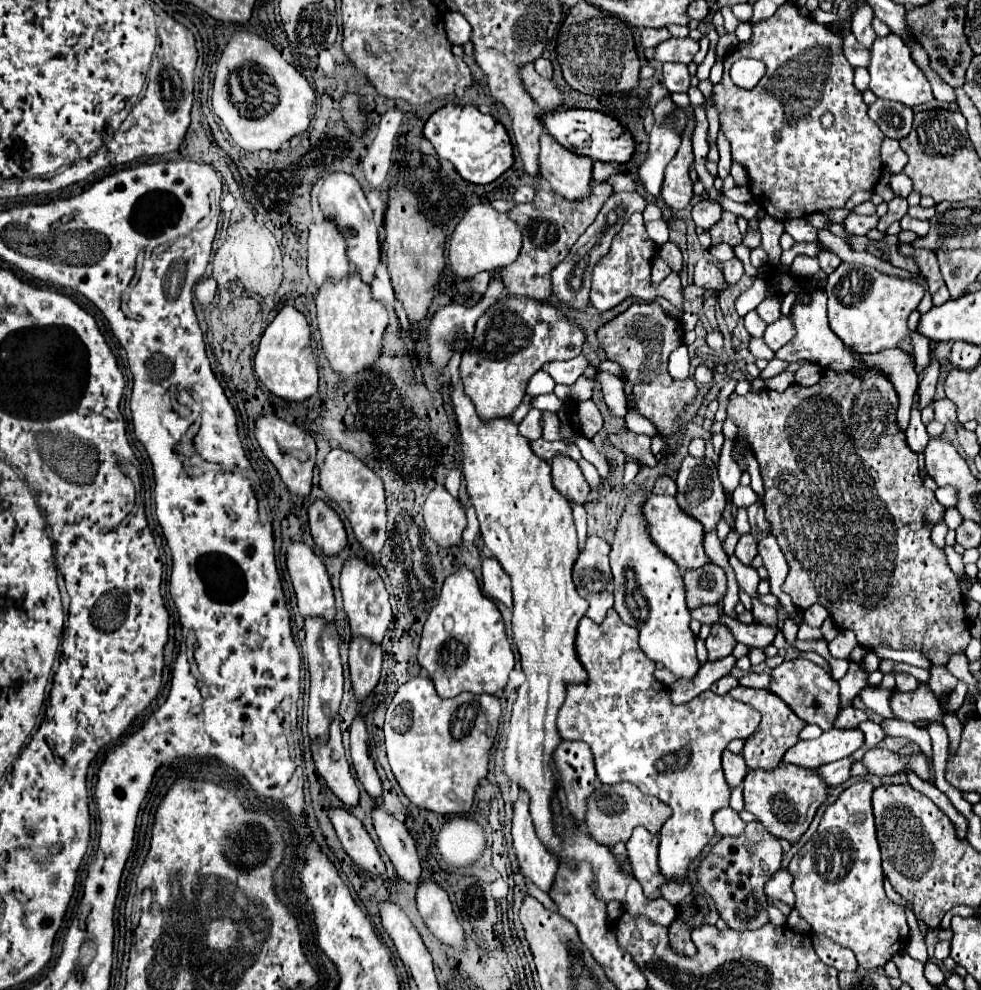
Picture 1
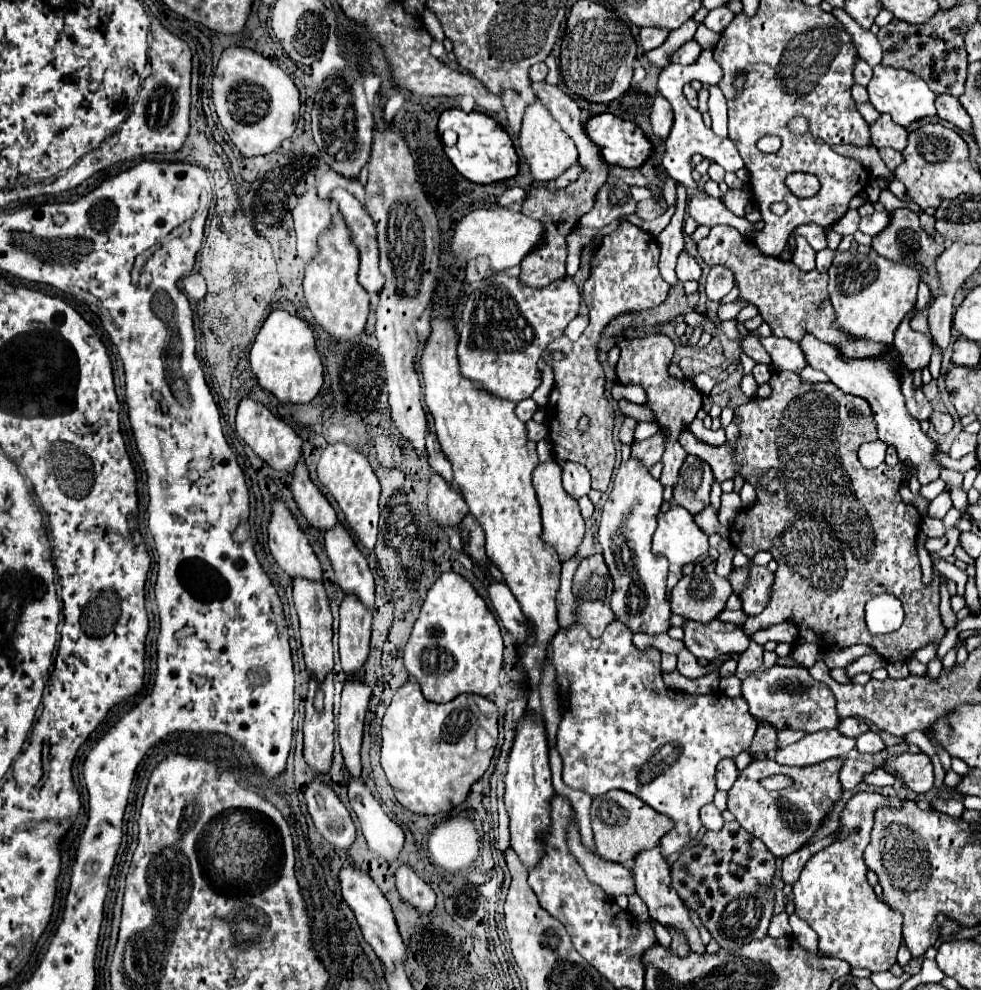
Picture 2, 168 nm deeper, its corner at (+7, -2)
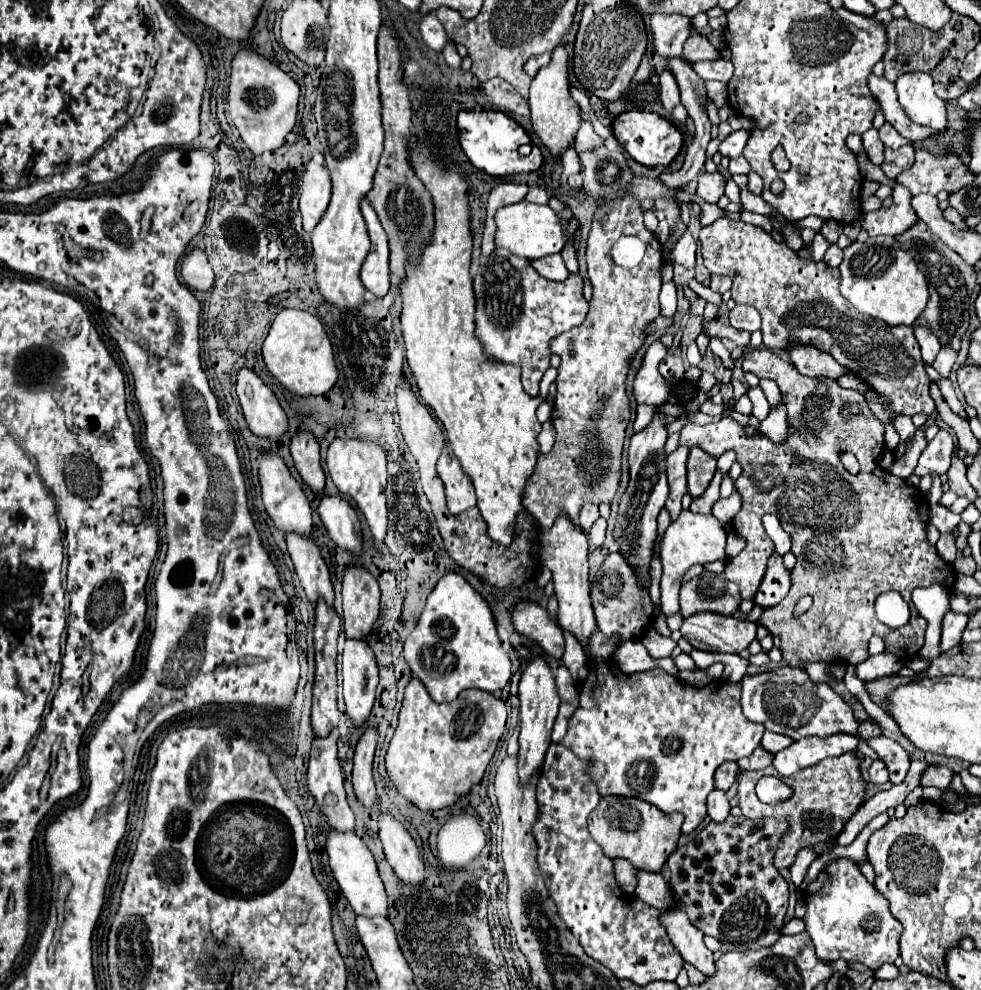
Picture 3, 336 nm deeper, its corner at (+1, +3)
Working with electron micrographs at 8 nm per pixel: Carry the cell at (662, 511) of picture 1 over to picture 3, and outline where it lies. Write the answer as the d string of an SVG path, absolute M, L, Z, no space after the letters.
M682 510L680 516L670 524L670 528L664 532L662 542L660 542L660 560L662 560L662 612L666 616L676 614L680 610L680 584L686 574L686 570L694 564L708 564L714 560L728 560L726 556L726 532L722 530L720 522L714 516L704 516L704 514L694 514L690 510Z

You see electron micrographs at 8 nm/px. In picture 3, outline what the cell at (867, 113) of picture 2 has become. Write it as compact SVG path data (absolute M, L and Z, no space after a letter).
M870 128L862 134L862 142L864 142L864 148L868 152L868 158L872 160L872 164L880 166L884 162L884 149L885 146L879 138L879 131L876 128Z

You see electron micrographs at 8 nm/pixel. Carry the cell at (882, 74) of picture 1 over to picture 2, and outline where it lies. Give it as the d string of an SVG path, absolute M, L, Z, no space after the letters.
M884 65L874 67L874 77L868 85L868 93L870 93L870 103L876 107L876 111L888 113L902 127L908 127L910 123L922 117L936 115L936 107L934 107L936 95L930 91L926 81L922 81L922 77L904 69L894 69L894 67L884 67Z

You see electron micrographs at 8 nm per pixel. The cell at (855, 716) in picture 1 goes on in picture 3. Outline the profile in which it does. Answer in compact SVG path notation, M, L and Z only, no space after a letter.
M862 720L860 722L860 728L858 728L860 740L872 738L872 736L880 736L880 734L882 734L882 728L876 722L872 722L872 720Z

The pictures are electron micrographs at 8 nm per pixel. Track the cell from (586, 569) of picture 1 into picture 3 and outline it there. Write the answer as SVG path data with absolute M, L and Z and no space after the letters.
M610 552L602 562L600 572L598 576L594 576L594 582L590 586L590 596L592 596L598 630L604 636L618 634L622 640L634 640L640 638L646 624L652 622L654 604L648 592L640 592L640 588L636 588L636 576L632 576L632 570L618 552Z

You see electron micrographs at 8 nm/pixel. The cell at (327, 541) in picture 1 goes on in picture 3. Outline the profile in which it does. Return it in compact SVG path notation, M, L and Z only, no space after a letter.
M298 432L290 442L290 454L304 484L316 494L324 494L326 476L320 466L320 446L310 432Z

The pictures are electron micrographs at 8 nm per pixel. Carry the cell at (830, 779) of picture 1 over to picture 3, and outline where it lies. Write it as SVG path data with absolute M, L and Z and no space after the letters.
M874 760L872 766L868 768L868 774L870 774L872 784L884 784L884 782L888 782L888 770L886 770L886 764L882 760Z

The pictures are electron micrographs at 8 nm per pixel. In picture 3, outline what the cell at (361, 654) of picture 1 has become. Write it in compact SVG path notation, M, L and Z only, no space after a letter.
M346 568L342 598L346 638L366 640L380 610L380 588L376 578L364 568Z

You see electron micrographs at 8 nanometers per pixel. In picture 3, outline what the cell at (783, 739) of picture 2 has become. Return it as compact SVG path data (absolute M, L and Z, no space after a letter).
M766 730L766 732L764 732L764 738L762 738L762 746L764 746L768 752L772 752L772 754L784 750L784 748L790 746L792 742L794 742L794 740L792 740L790 736L782 736L782 734L776 734L776 732L770 732L770 730Z

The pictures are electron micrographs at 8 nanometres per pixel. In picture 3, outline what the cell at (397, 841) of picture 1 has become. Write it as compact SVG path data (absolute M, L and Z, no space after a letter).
M370 728L362 734L356 754L354 754L354 770L352 770L352 784L358 800L364 804L364 808L374 810L376 806L376 786L372 778L372 760L374 760L374 750L376 750L376 730Z

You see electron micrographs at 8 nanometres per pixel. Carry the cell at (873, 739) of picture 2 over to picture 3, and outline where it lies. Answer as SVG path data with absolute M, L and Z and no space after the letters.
M888 736L868 738L866 744L886 762L890 782L892 782L892 784L900 784L906 777L908 768L910 768L908 752L906 752L896 740L892 740L892 738L888 738Z

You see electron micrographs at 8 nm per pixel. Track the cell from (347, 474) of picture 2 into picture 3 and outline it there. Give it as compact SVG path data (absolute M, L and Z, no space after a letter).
M336 438L328 448L328 472L338 486L338 490L350 496L360 512L364 514L374 540L384 540L386 524L388 524L388 508L386 508L386 452L378 444L370 440L358 438Z

